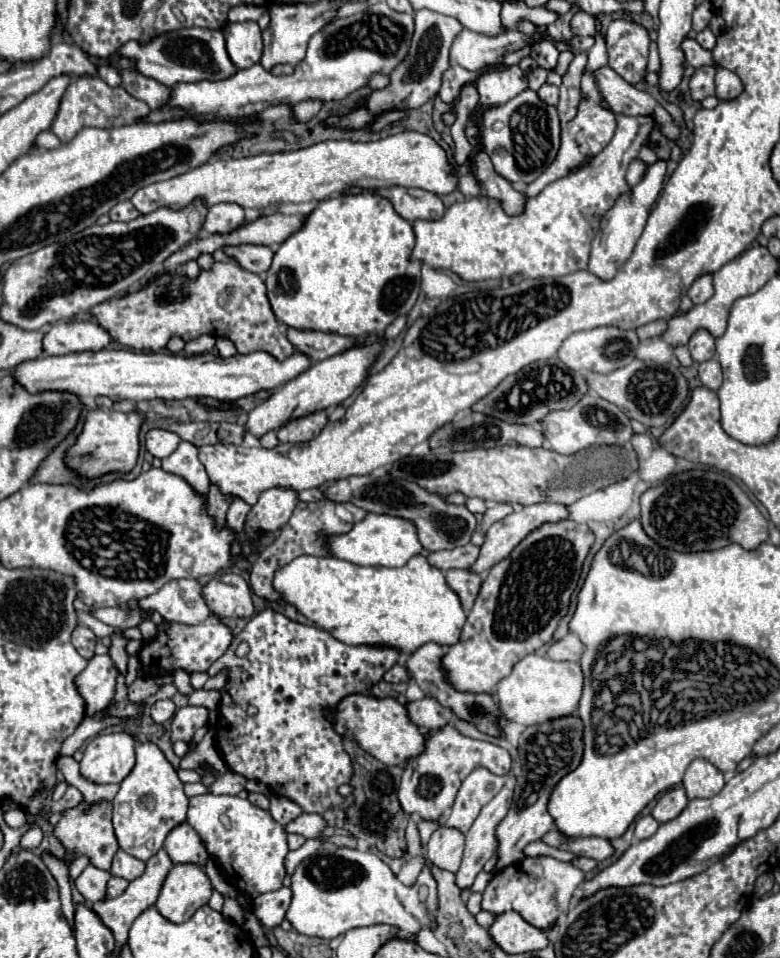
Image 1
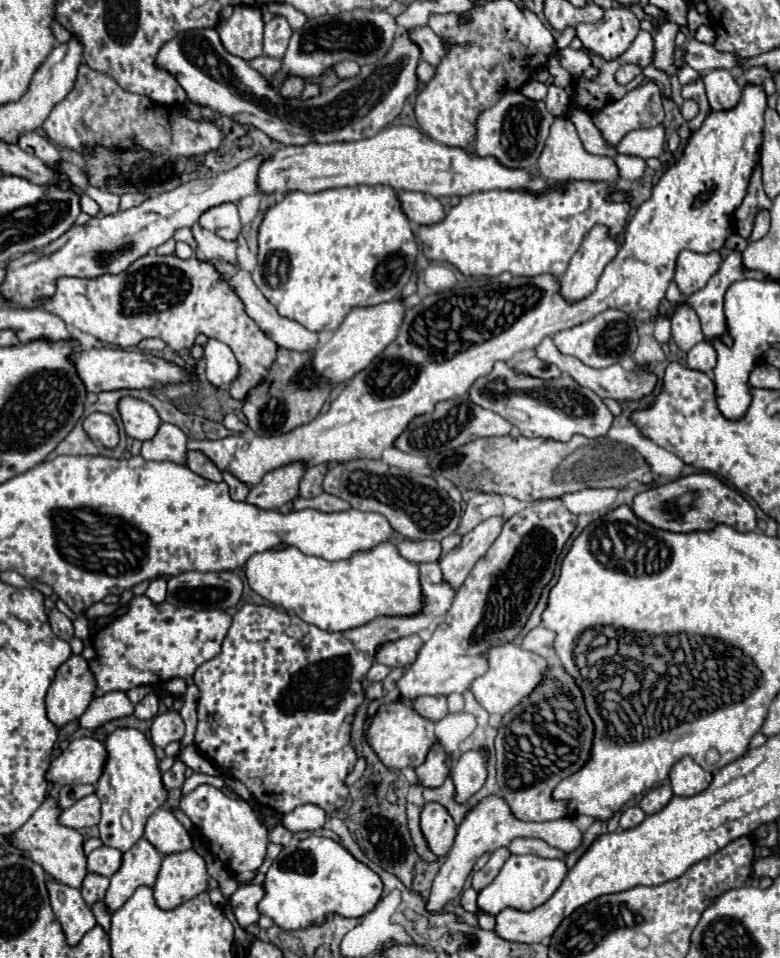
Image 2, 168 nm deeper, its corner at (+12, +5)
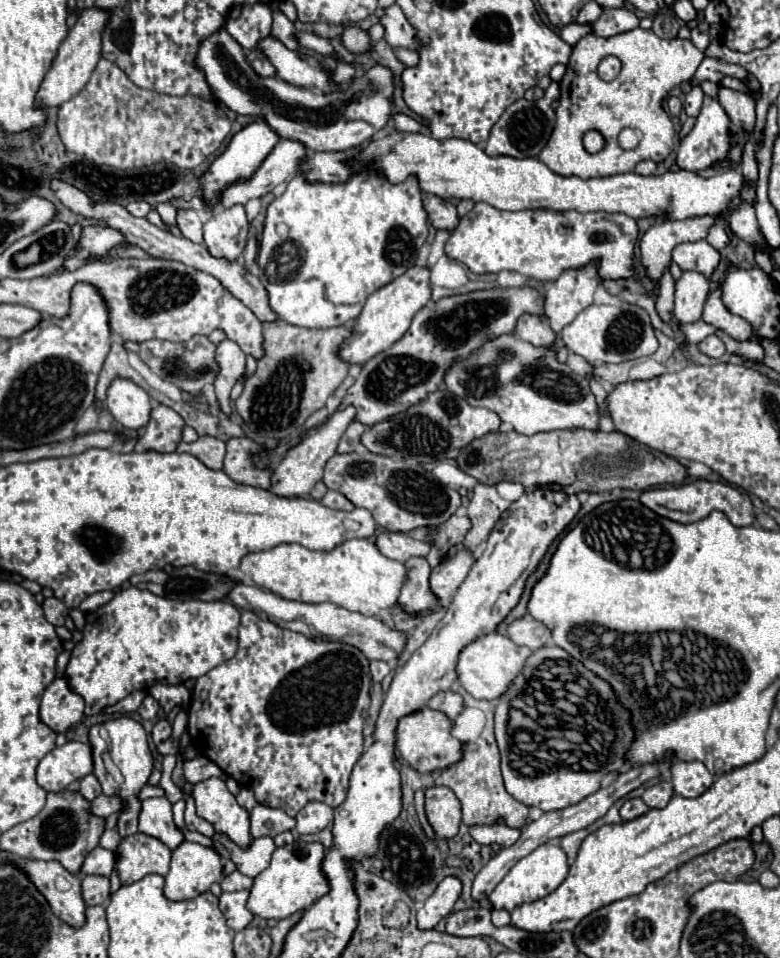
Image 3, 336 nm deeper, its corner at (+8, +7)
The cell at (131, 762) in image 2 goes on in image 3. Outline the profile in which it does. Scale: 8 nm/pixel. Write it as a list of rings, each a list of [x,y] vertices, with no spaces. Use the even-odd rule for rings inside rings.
[[[118,717],[118,719],[110,719],[102,725],[94,725],[88,733],[90,737],[90,747],[92,747],[92,757],[94,757],[94,775],[98,777],[104,795],[120,795],[126,801],[124,813],[118,819],[118,831],[122,837],[134,835],[138,831],[138,813],[140,813],[140,801],[138,801],[138,791],[146,785],[150,773],[152,773],[152,753],[148,747],[148,735],[144,731],[144,727],[134,721],[132,717]],[[102,731],[106,731],[106,735],[102,735]],[[102,751],[108,751],[112,761],[116,763],[116,767],[122,771],[124,781],[122,785],[118,785],[110,773],[106,773],[104,763],[102,763]]]

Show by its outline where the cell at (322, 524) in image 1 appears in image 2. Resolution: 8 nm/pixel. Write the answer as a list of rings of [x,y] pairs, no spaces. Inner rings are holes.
[[[320,493],[318,497],[312,497],[312,499],[296,497],[292,501],[292,511],[302,511],[302,509],[316,509],[322,513],[332,513],[332,511],[346,511],[346,509],[350,509],[350,505],[336,495]]]

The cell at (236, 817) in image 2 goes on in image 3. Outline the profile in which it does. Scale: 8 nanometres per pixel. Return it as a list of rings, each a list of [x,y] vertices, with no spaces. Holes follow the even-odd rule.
[[[212,777],[194,783],[192,797],[196,801],[198,817],[212,823],[218,833],[228,835],[238,845],[248,845],[248,841],[252,841],[248,811],[236,803],[222,779]]]

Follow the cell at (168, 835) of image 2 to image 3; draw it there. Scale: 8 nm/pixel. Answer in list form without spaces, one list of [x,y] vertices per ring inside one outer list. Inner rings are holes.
[[[154,797],[142,801],[138,831],[164,841],[170,849],[176,849],[184,841],[182,831],[174,825],[172,819],[172,803],[166,797]]]

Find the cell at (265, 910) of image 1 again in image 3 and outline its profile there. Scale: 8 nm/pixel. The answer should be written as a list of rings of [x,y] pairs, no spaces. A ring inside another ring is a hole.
[[[234,891],[234,893],[220,895],[220,911],[224,913],[228,927],[234,931],[248,927],[248,923],[254,917],[246,909],[246,899],[248,899],[248,891]]]

